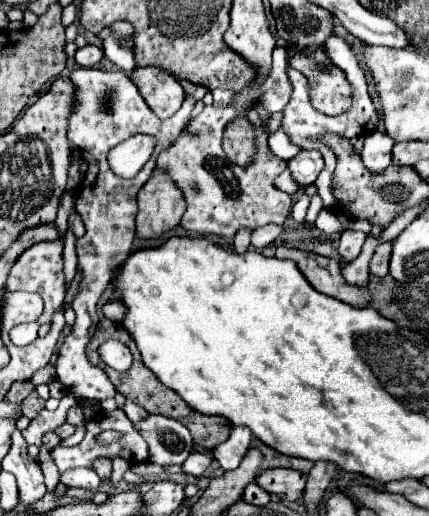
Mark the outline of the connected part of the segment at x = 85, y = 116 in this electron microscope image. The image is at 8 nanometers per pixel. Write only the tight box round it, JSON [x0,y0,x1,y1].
[55,69,194,401]

